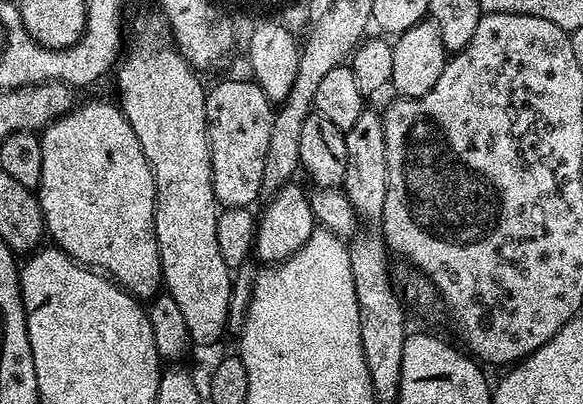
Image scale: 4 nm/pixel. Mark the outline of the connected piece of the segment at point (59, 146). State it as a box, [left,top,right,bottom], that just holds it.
[35,100,163,302]

